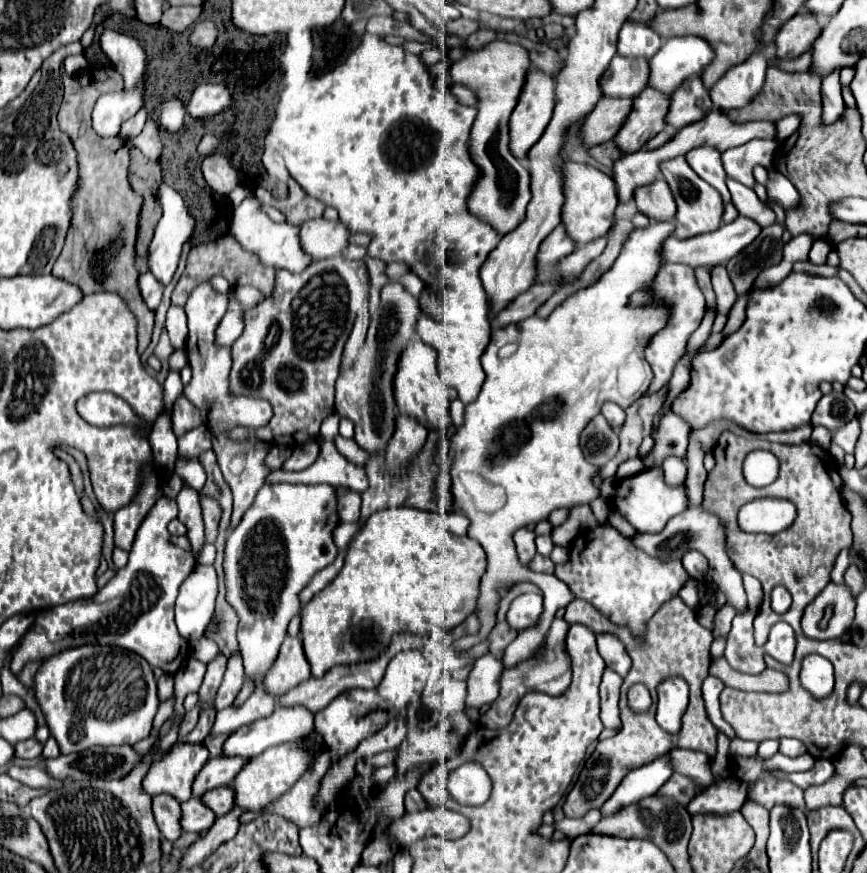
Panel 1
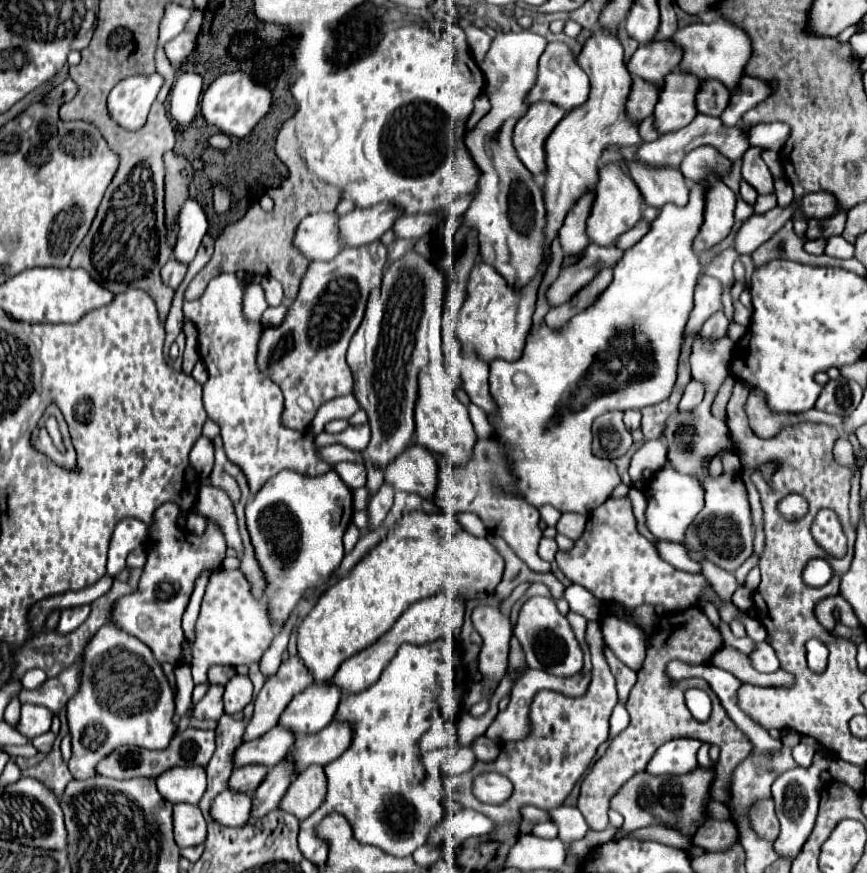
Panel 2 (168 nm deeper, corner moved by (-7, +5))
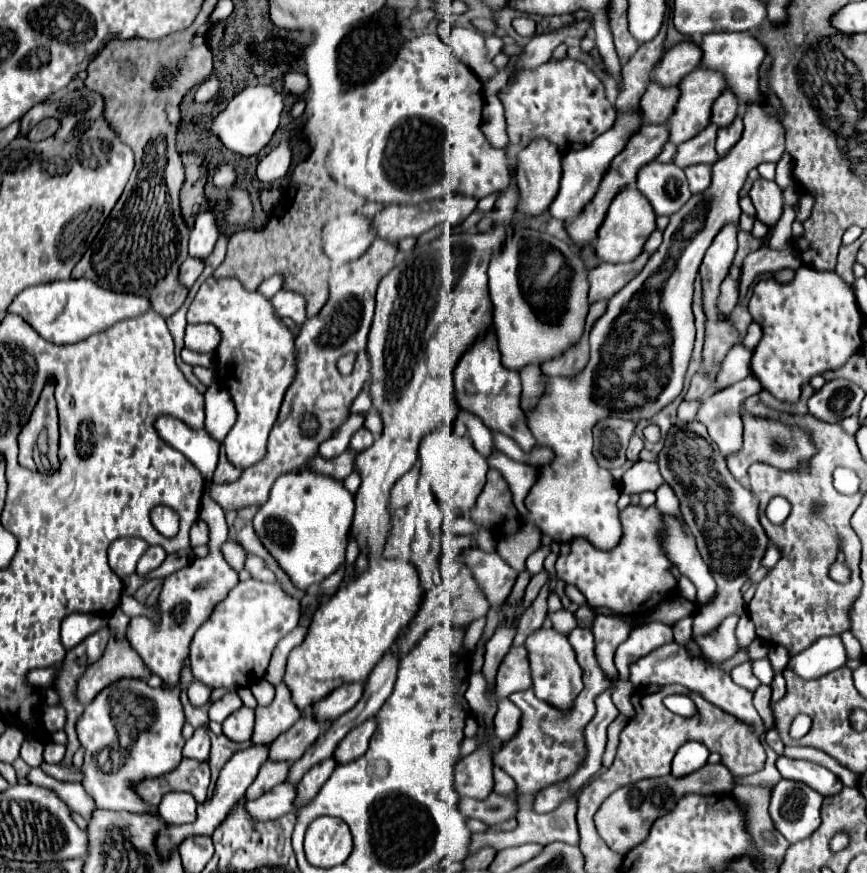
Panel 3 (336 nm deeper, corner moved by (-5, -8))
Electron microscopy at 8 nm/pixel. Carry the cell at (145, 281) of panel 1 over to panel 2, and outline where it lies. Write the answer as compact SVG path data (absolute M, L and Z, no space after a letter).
M169 259L169 261L163 265L163 269L161 269L161 281L167 283L167 287L177 289L179 283L183 281L183 277L185 277L185 271L187 271L187 265L175 263L175 259Z

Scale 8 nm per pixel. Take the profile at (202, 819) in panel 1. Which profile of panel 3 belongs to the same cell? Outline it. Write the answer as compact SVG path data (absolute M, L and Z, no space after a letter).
M285 782L269 790L261 798L247 802L247 808L249 814L255 816L255 820L275 820L283 814L297 812L295 800L297 800L297 784Z

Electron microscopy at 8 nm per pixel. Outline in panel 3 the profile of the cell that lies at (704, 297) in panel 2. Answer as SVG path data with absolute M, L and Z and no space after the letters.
M725 278L725 282L721 284L721 294L719 294L719 308L729 314L733 312L733 308L737 306L739 300L739 280L733 278Z

